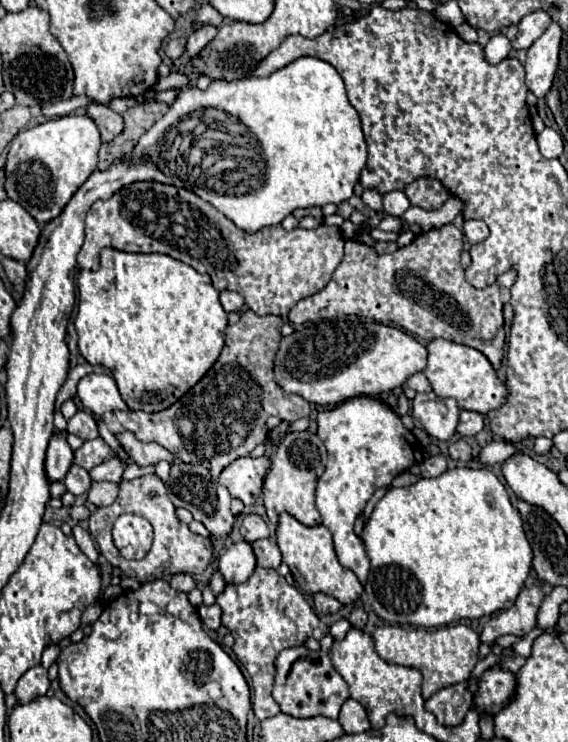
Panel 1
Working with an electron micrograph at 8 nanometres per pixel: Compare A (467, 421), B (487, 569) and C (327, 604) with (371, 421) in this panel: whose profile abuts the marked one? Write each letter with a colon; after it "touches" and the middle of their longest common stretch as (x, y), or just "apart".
A: apart
B: touches (365, 555)
C: apart

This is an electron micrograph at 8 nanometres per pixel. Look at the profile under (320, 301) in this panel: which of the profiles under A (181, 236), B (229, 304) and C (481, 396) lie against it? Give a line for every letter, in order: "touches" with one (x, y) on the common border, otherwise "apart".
A: touches (325, 284)
B: apart
C: touches (467, 345)

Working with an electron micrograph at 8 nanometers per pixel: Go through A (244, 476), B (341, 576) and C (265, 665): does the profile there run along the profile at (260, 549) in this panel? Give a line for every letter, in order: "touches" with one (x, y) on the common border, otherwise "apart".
A: apart
B: touches (279, 549)
C: touches (266, 567)

